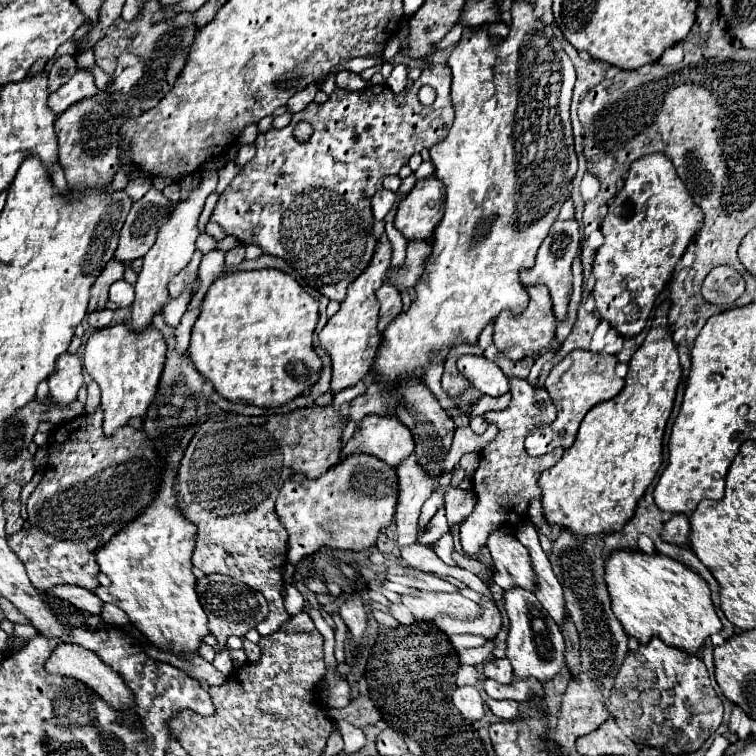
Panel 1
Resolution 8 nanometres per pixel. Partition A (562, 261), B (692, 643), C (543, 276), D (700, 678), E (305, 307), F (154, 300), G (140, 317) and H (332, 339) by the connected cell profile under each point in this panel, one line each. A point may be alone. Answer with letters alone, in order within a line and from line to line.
A C
B
D
E
F G
H

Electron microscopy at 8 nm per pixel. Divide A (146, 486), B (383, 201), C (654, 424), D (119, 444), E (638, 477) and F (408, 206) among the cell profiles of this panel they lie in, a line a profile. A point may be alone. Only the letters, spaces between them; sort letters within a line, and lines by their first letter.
A D
B
C E
F

